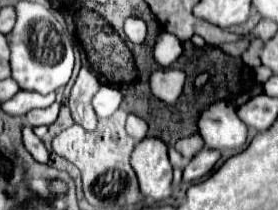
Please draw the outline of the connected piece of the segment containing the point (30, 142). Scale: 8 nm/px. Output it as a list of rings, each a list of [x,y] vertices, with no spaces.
[[[26,126],[26,128],[22,130],[22,140],[24,140],[26,150],[34,156],[34,160],[38,160],[38,162],[42,162],[42,164],[46,164],[46,162],[50,160],[44,142],[32,132],[32,126]]]

